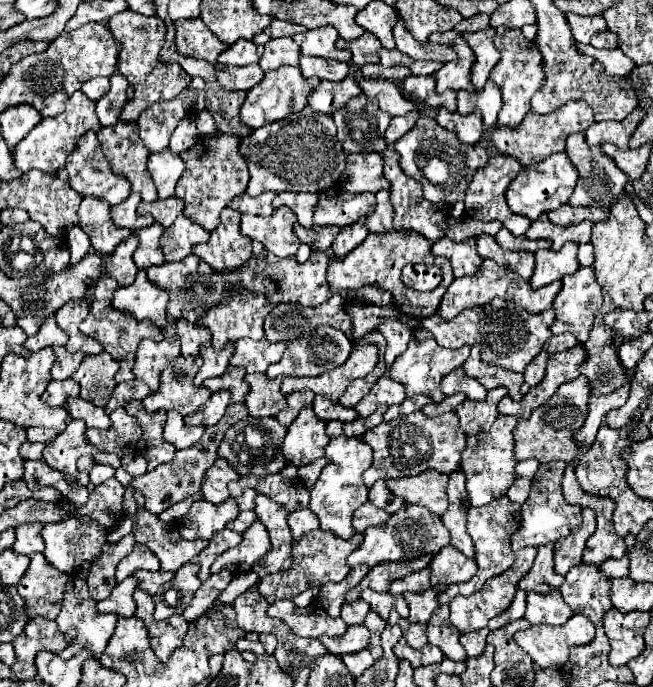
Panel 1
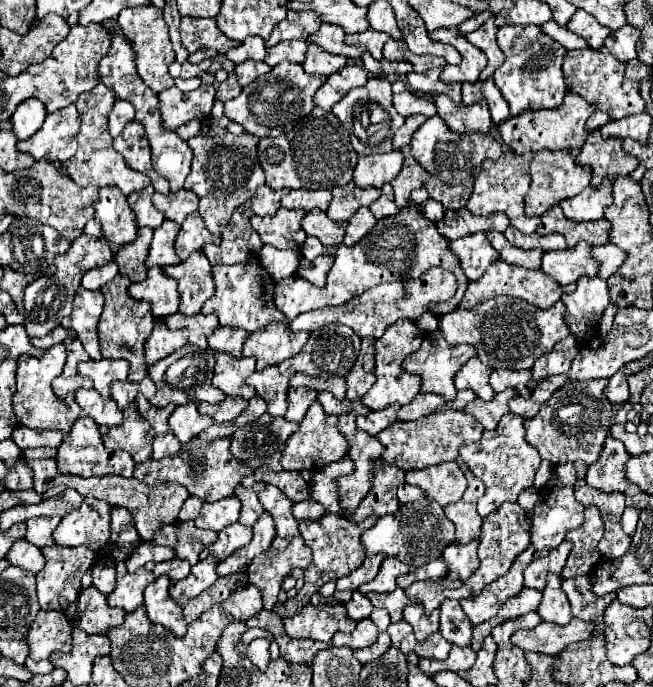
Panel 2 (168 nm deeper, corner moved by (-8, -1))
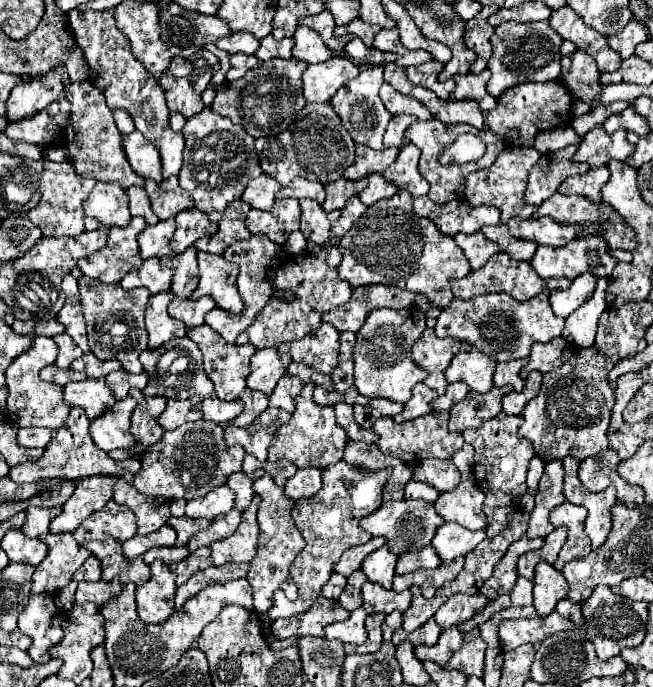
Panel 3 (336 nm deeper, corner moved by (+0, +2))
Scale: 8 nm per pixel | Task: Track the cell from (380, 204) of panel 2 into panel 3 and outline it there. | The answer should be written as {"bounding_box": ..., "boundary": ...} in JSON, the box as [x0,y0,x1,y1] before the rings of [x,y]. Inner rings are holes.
{"bounding_box":[358,173,398,205],"boundary":[[[372,173],[368,177],[368,187],[358,195],[364,205],[374,205],[380,199],[388,199],[398,191],[398,187],[390,181],[386,181],[380,173]]]}

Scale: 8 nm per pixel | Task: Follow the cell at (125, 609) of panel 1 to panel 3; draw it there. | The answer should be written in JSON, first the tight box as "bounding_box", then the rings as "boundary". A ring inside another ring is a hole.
{"bounding_box":[74,503,150,585],"boundary":[[[106,503],[104,509],[96,511],[94,515],[90,515],[86,521],[82,521],[82,525],[74,531],[74,539],[86,547],[92,555],[96,555],[102,563],[102,579],[106,581],[112,581],[114,577],[120,577],[122,585],[126,583],[136,583],[136,585],[142,585],[150,579],[150,565],[144,563],[144,557],[140,555],[138,559],[126,559],[124,553],[122,553],[122,543],[130,537],[136,535],[136,515],[134,511],[130,511],[130,507],[126,505],[120,505],[120,503]]]}

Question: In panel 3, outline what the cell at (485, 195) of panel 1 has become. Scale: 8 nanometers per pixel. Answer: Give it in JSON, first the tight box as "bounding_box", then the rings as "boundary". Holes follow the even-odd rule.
{"bounding_box":[466,145,540,223],"boundary":[[[508,145],[502,155],[494,161],[492,167],[476,171],[474,175],[468,175],[466,179],[466,199],[476,205],[492,205],[502,211],[502,223],[508,223],[510,217],[532,217],[536,211],[534,205],[528,205],[524,201],[524,191],[528,183],[528,173],[540,159],[540,153],[534,147],[516,147]]]}

